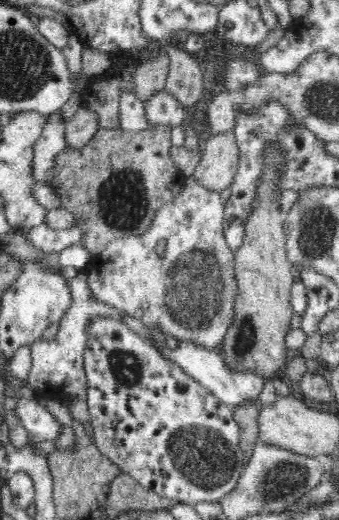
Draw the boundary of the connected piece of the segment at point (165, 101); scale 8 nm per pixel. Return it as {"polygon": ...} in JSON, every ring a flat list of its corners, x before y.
{"polygon":[[165,89,151,95,143,103,145,118,149,125,176,127,184,122,185,115,180,101]]}

